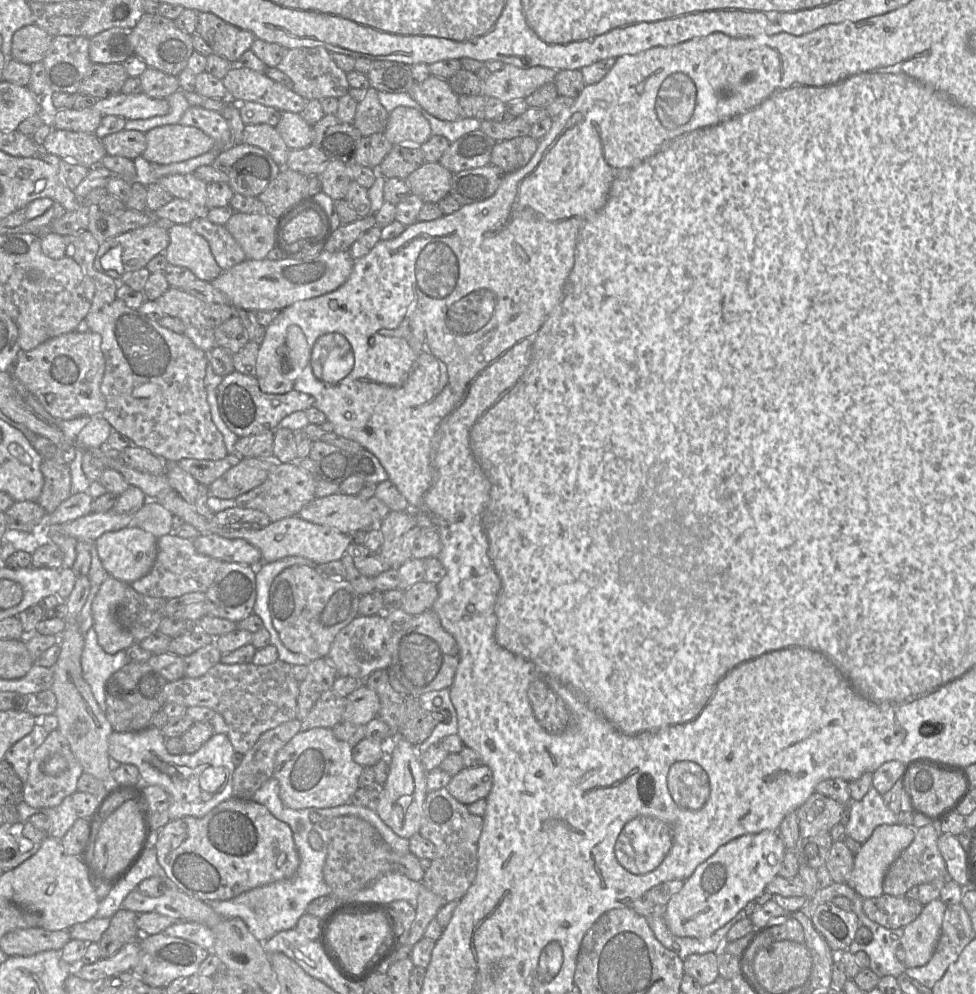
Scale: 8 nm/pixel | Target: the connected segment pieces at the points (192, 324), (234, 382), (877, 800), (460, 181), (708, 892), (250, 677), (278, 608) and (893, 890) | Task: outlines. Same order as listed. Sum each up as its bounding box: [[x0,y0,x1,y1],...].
[[157,287,215,353],[217,370,314,438],[845,786,898,843],[450,164,506,205],[664,830,786,938],[164,660,299,755],[269,565,360,661],[883,824,947,897]]

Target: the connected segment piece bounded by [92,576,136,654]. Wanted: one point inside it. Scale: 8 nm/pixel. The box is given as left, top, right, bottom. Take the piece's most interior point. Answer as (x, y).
(112, 637)

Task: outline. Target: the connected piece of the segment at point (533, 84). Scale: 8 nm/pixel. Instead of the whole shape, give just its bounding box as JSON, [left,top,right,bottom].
[483,64,557,104]

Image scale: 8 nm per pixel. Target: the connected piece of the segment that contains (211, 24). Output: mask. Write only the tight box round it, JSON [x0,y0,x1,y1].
[196,12,256,64]

